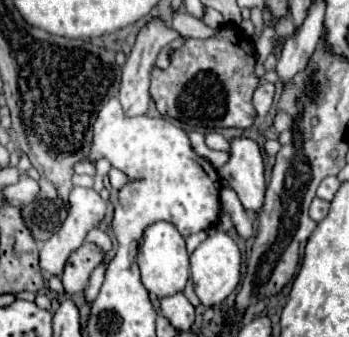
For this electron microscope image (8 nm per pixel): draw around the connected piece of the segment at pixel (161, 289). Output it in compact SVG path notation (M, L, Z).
M163 221L153 223L143 233L137 265L141 269L141 279L143 279L145 289L157 295L159 299L183 291L189 279L189 255L185 249L185 239L179 235L179 231L171 223L163 223Z

